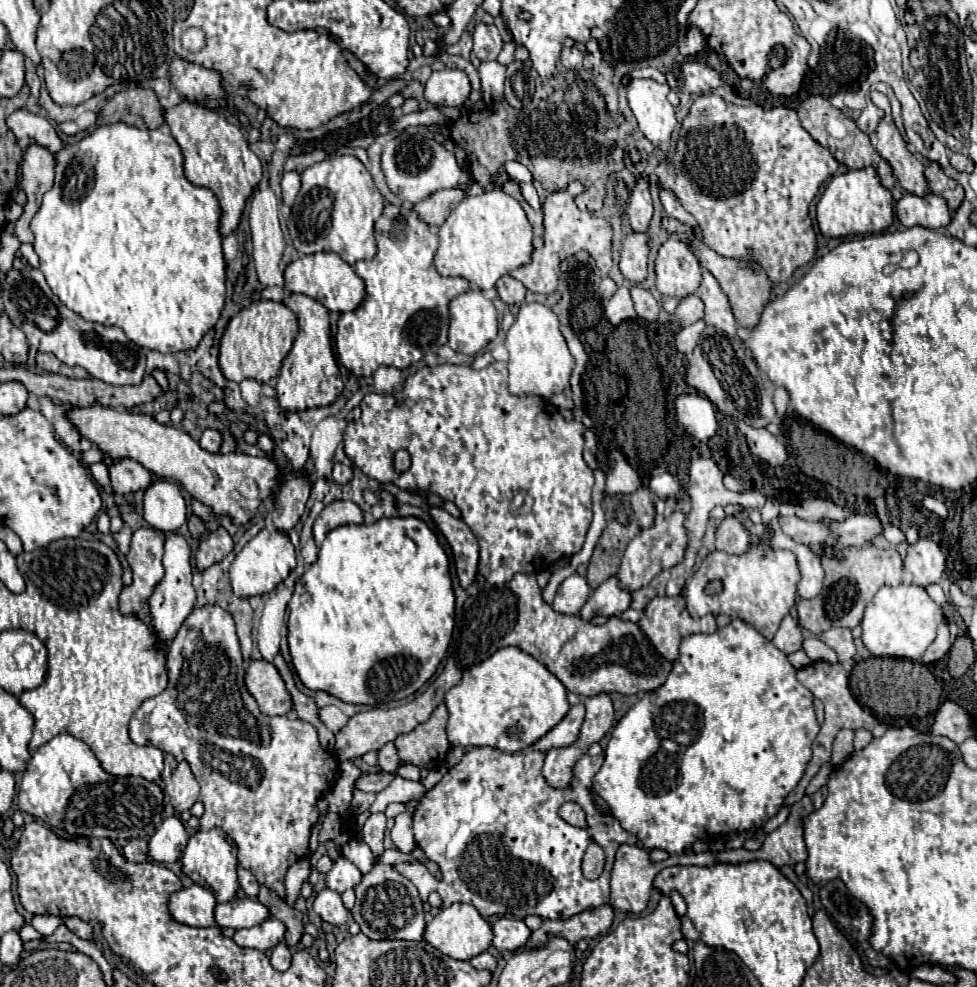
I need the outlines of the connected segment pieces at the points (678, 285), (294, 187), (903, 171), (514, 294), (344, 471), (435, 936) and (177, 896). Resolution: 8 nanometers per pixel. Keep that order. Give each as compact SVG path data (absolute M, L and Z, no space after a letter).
M669 237L655 261L657 289L667 297L683 299L693 295L701 283L701 265L689 245L677 237Z
M289 171L289 173L285 173L283 179L281 179L283 201L285 201L287 205L293 205L295 197L297 197L297 193L299 193L299 179L301 179L301 175L299 175L297 171Z
M885 115L879 121L879 127L873 137L873 145L875 145L877 153L885 161L889 161L899 185L907 193L913 193L913 195L929 193L929 187L927 187L927 181L923 175L923 165L907 149L907 143L903 141L899 129L895 127L891 115Z
M505 275L497 281L497 293L499 293L499 299L507 305L521 305L523 299L525 299L527 289L523 287L521 281Z
M335 463L335 467L333 467L333 479L335 479L337 483L345 485L345 483L349 483L349 481L353 479L353 469L351 469L349 465Z
M453 903L451 907L441 907L441 911L427 923L425 941L431 943L435 949L439 949L443 955L469 961L475 955L489 949L489 945L493 941L493 929L491 929L489 921L485 917L481 917L473 905Z
M191 885L187 889L181 889L171 895L171 915L185 925L191 927L213 927L215 909L217 901L215 895L209 887L203 885Z

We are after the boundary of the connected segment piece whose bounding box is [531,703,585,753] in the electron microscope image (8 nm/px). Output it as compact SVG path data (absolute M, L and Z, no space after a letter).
M583 703L573 705L569 709L569 713L551 731L547 731L541 739L537 739L531 745L531 749L547 753L549 749L555 749L555 747L569 747L569 745L573 745L577 741L577 737L579 737L579 729L581 729L583 717L585 717Z

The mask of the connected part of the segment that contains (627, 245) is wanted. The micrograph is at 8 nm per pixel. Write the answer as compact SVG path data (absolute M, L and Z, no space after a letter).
M631 231L629 235L623 237L619 269L629 281L645 281L647 279L647 275L649 275L649 271L647 271L649 245L651 245L649 233Z

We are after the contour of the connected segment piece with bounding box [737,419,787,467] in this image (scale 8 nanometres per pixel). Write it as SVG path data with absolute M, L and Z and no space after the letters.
M737 419L737 427L747 437L751 453L755 453L759 459L767 461L773 467L779 463L785 463L787 449L781 439L771 435L767 429L755 429L755 427L747 425L743 419Z

